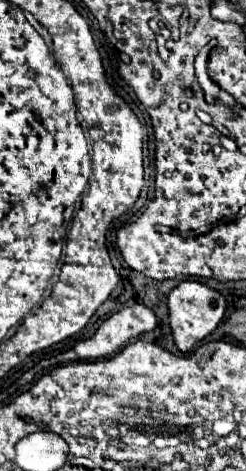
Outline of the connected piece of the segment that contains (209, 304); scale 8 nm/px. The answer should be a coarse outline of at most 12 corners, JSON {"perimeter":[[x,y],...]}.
{"perimeter":[[180,282],[168,294],[174,344],[188,352],[220,324],[220,292]]}

